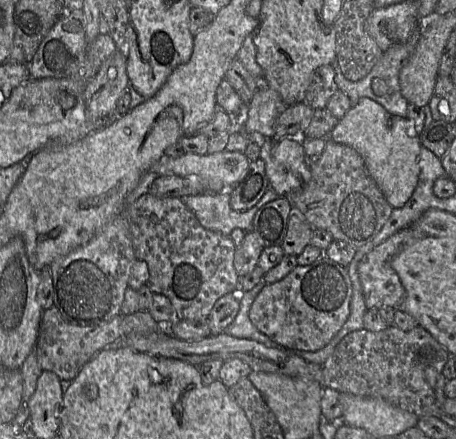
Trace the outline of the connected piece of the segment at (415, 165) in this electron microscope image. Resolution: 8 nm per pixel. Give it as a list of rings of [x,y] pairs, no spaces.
[[[363,97],[339,120],[327,138],[360,154],[368,174],[391,207],[402,208],[408,202],[419,180],[422,146],[409,119],[393,115],[376,101]]]

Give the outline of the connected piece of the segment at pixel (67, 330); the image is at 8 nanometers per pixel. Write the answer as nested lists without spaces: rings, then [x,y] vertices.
[[[55,306],[44,310],[35,346],[41,369],[55,373],[61,380],[72,381],[97,353],[113,345],[121,344],[124,339],[121,330],[122,318],[122,315],[118,315],[97,325],[79,326],[65,321]]]

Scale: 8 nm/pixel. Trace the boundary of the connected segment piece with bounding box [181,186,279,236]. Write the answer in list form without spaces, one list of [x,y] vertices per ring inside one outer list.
[[[269,186],[257,204],[246,211],[231,208],[229,191],[184,196],[181,200],[205,229],[229,236],[235,228],[250,231],[257,211],[278,197],[279,195]]]

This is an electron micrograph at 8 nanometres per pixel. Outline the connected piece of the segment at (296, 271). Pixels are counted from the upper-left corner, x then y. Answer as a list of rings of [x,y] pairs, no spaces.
[[[324,253],[309,265],[297,265],[286,277],[266,284],[253,301],[249,318],[253,325],[272,341],[290,350],[318,351],[325,347],[339,332],[350,315],[352,282],[347,267],[344,267]]]

